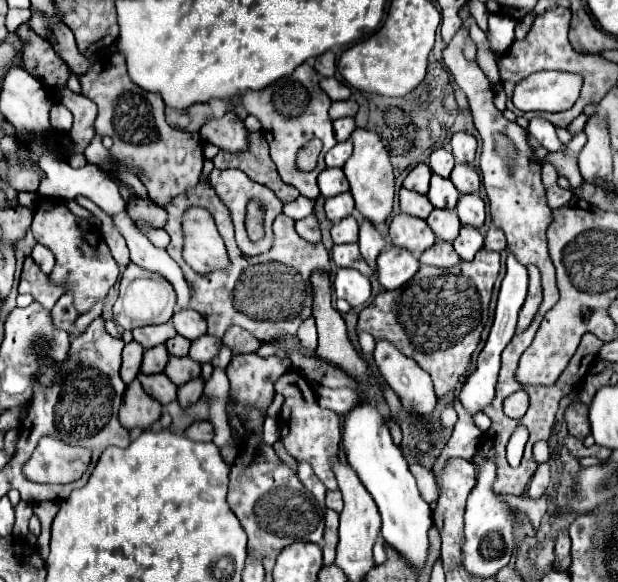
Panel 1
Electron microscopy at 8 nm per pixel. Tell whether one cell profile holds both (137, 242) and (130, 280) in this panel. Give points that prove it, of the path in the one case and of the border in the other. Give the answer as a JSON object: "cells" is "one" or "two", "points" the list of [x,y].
{"cells":"two","points":[[130,262],[136,263],[147,271],[159,273],[159,275],[163,275],[163,277],[166,277],[171,282],[176,293],[176,311]]}

